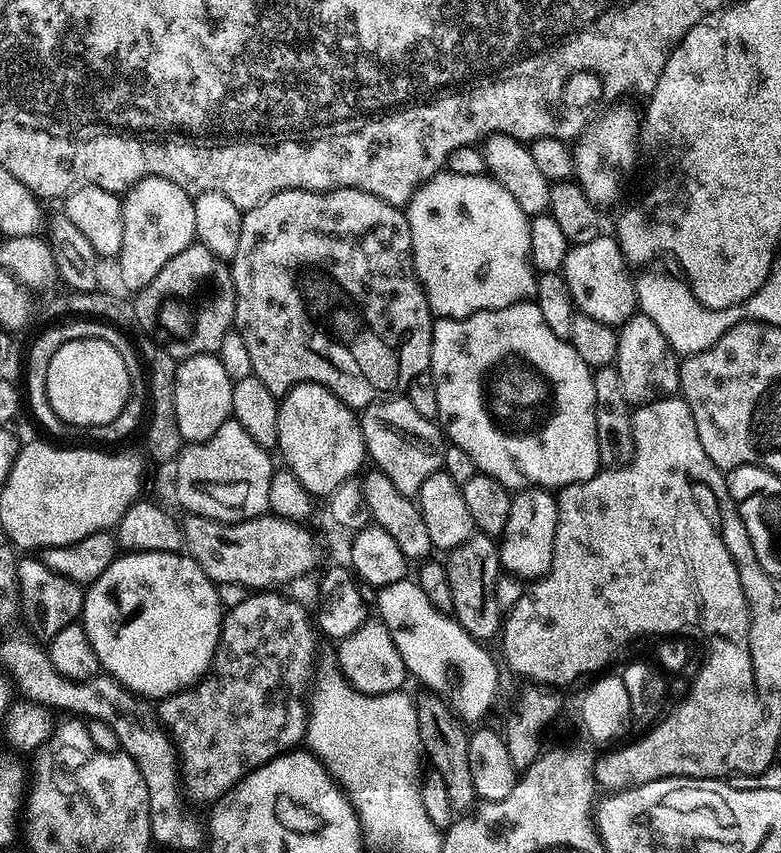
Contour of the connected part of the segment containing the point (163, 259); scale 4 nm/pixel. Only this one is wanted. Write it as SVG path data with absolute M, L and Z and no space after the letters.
M148 176L123 193L122 250L118 263L120 280L132 294L139 294L174 254L182 254L196 240L192 201L190 193L165 176Z

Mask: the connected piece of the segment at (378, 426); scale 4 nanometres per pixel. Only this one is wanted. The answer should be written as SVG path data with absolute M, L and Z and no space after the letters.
M400 394L369 404L359 413L358 419L367 459L376 463L373 465L394 482L394 487L403 496L419 497L422 482L444 466L446 436L441 425L436 420L422 418L422 414L418 414L418 410L414 410L408 399Z

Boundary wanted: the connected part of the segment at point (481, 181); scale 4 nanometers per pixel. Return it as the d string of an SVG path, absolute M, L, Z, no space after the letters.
M437 171L412 195L406 206L406 215L412 239L412 267L424 288L433 317L461 320L470 314L498 310L535 297L537 277L530 259L530 218L522 206L514 202L514 194L510 194L510 190L503 188L491 175Z

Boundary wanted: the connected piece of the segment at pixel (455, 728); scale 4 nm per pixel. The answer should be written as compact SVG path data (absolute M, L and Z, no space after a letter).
M435 694L416 696L416 717L418 734L423 755L430 763L431 771L442 774L446 791L450 798L453 813L468 814L477 807L478 797L474 790L474 781L470 775L470 750L468 749L469 731L461 723L446 700Z

